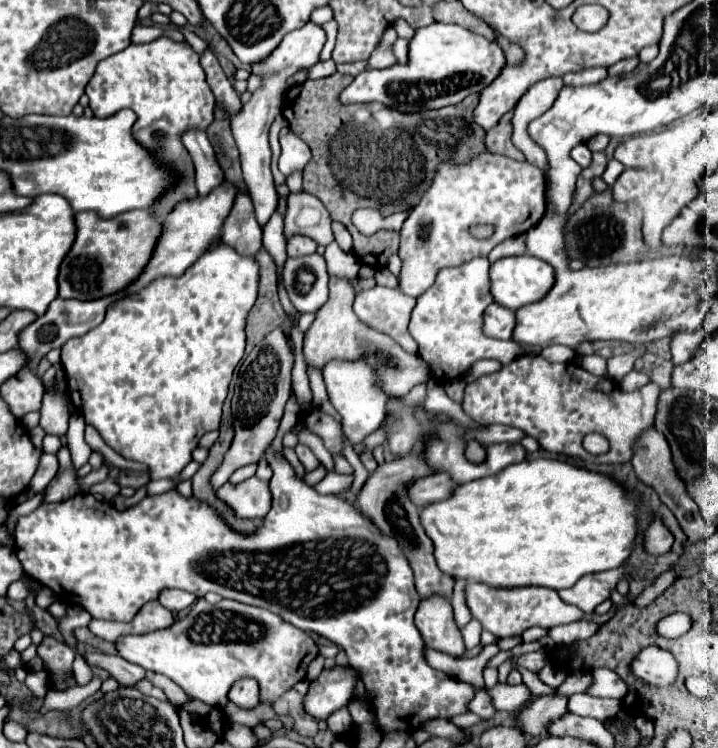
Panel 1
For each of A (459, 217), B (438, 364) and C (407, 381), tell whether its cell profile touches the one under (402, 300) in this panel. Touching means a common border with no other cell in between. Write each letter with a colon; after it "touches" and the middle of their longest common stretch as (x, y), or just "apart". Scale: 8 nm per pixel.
A: touches (407, 294)
B: touches (409, 330)
C: touches (377, 329)

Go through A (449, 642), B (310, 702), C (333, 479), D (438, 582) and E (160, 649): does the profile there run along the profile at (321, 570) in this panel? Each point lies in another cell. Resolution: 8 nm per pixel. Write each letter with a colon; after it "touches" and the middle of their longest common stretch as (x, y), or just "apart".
A: touches (417, 626)
B: touches (357, 670)
C: touches (325, 494)
D: touches (399, 545)
E: touches (270, 610)

